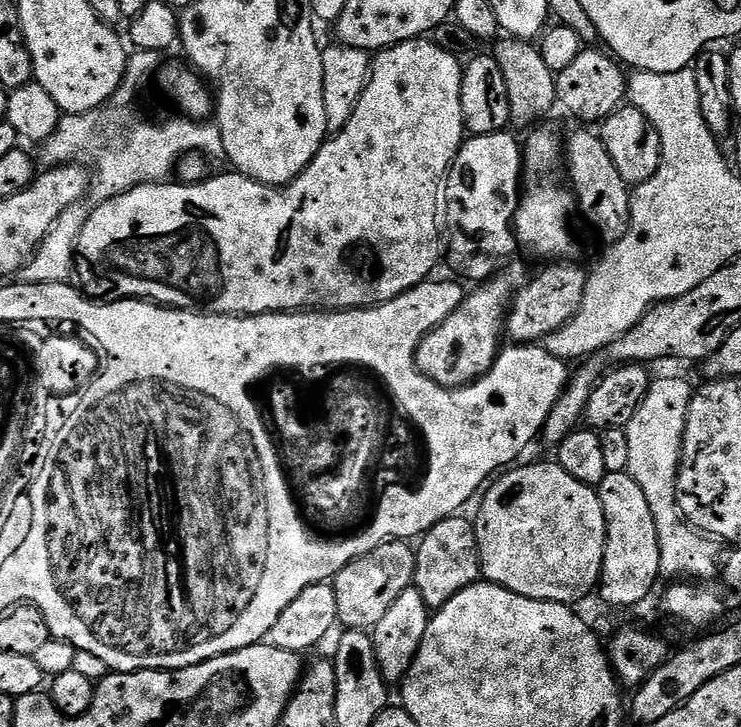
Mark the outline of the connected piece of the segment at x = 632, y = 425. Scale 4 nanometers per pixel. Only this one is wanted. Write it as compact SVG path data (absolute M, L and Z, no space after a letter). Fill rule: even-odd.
M653 379L649 383L646 398L626 426L630 446L627 472L635 478L638 486L642 486L642 494L646 494L646 502L650 502L650 514L654 514L654 526L658 530L661 573L665 577L683 578L688 582L708 582L715 572L717 575L722 560L721 545L699 528L693 528L681 516L679 507L664 508L664 476L675 477L678 471L684 431L688 425L688 407L693 395L693 385L684 380Z

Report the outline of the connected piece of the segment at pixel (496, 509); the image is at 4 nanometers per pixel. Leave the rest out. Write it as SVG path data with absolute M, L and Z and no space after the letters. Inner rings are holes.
M555 462L520 467L505 471L483 493L480 513L474 516L483 579L526 598L576 606L579 600L597 591L602 574L606 518L599 491L593 485L578 482Z

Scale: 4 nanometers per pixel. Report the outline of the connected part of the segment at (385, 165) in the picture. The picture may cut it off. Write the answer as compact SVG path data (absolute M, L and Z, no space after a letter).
M428 38L407 40L393 48L381 48L371 61L368 84L358 98L346 126L340 132L329 135L306 170L302 170L302 174L286 185L263 184L248 176L241 176L235 170L228 170L225 176L216 176L201 184L139 184L121 196L97 203L96 209L85 215L80 236L74 245L78 257L78 276L80 272L84 279L83 287L89 293L92 291L93 297L105 301L147 298L161 306L199 310L214 316L266 316L270 312L376 308L423 284L435 273L432 271L436 263L442 260L442 224L438 219L442 212L442 185L452 166L452 159L466 139L462 114L464 69L459 58L455 51L448 51Z

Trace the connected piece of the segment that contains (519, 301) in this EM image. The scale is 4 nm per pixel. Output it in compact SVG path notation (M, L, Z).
M552 262L533 278L532 281L525 283L517 291L510 304L510 311L506 316L506 332L511 339L518 344L539 345L544 342L548 336L554 334L559 328L566 326L578 314L579 308L583 304L583 298L586 294L589 273L580 269L576 262Z

